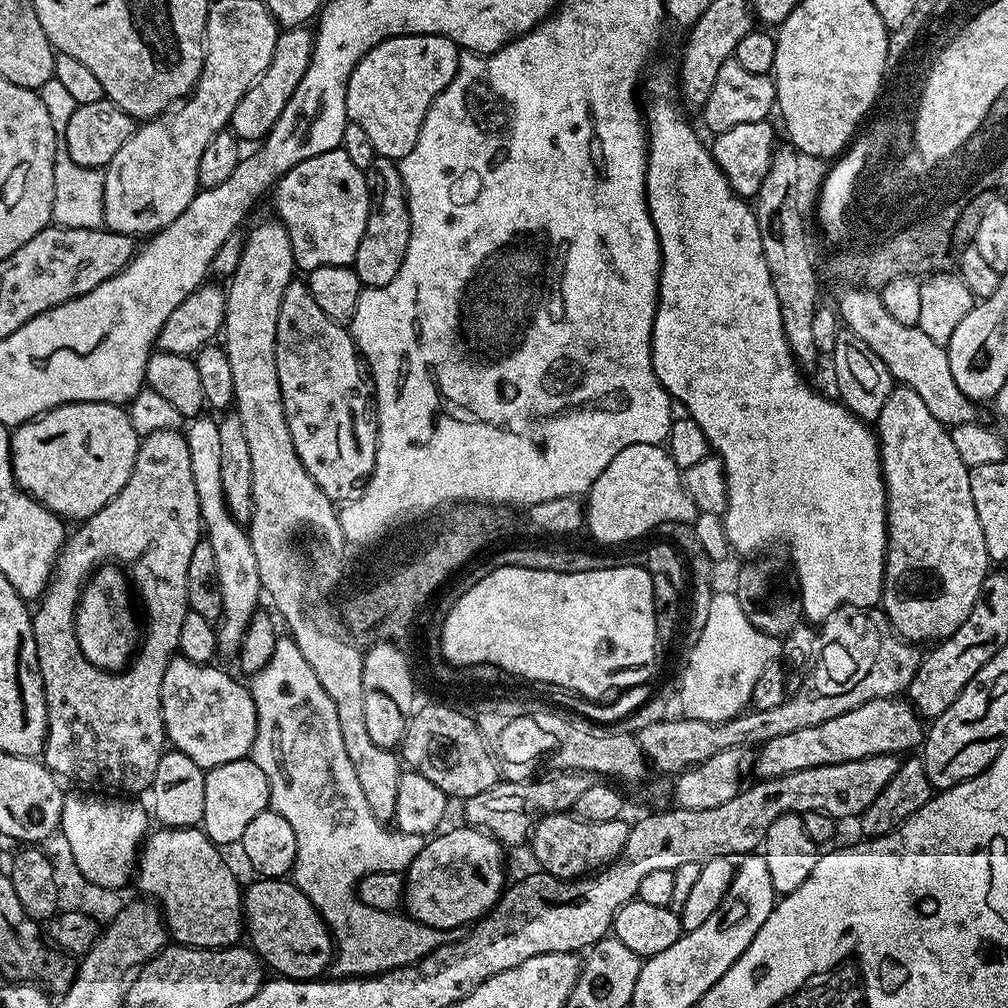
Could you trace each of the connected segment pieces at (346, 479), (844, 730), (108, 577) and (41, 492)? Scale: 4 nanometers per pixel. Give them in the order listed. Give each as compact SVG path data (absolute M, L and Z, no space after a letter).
M293 278L282 294L276 365L284 417L302 466L333 502L357 499L376 464L376 422L362 360L351 331L320 309L300 278Z
M878 698L858 706L854 710L846 710L846 714L838 714L838 718L830 718L830 722L818 722L818 726L805 726L802 730L793 730L790 734L782 734L782 738L770 738L770 742L759 745L754 756L754 772L761 780L778 778L798 770L810 770L814 766L830 766L838 762L854 762L871 756L895 756L908 754L911 748L919 749L926 735L922 717L907 699Z
M106 564L87 577L76 604L76 637L82 654L94 666L120 670L133 659L142 640L142 624L136 621L132 596L134 600L133 585L123 567Z
M70 402L59 404L33 420L15 425L12 442L12 469L18 486L42 506L65 521L83 522L106 506L130 478L141 437L134 430L127 411L121 405L106 402Z

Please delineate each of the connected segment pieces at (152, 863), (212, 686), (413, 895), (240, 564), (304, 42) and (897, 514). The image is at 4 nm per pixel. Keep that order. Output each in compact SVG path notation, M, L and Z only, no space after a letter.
M160 826L157 829L145 839L140 849L134 884L158 905L171 939L173 936L177 945L190 948L239 945L246 928L242 884L236 881L231 866L220 857L221 849L199 827Z
M175 655L162 674L162 718L164 735L173 749L198 762L202 769L222 766L222 762L243 760L254 746L258 714L251 687L239 684L215 663L195 664Z
M463 827L433 835L406 869L402 908L420 924L441 930L463 929L488 913L506 887L505 849L500 841L479 828Z
M201 414L187 421L186 435L188 437L188 449L190 450L190 474L194 474L194 490L198 490L200 499L200 519L206 539L214 549L214 558L217 559L219 589L222 590L223 614L217 625L217 649L224 655L233 655L240 649L245 632L251 622L251 618L258 611L260 604L258 600L263 588L261 579L258 578L258 562L254 559L254 546L250 542L245 525L235 520L224 501L222 492L222 441L218 435L218 423L211 420L208 414Z
M311 27L286 28L280 31L274 42L274 58L270 58L270 66L266 66L262 78L258 78L258 82L254 82L254 86L250 86L246 94L242 94L242 102L234 106L230 130L237 140L259 142L268 135L274 122L278 122L278 114L282 114L286 102L290 102L290 94L294 94L298 82L302 82L302 74L306 74L306 66L310 66L315 45Z
M893 387L882 406L880 417L874 422L874 431L880 446L880 470L884 473L884 489L888 499L888 549L884 559L884 589L880 595L880 604L888 615L889 622L892 623L891 631L901 640L939 642L954 634L954 630L958 630L958 626L966 622L970 610L974 610L976 601L980 598L982 582L990 574L986 538L982 538L982 522L978 522L978 510L974 510L974 498L970 494L970 470L964 465L962 458L958 458L958 450L954 450L951 431L941 424L938 418L934 418L934 414L930 414L926 402L922 402L922 398L918 398L918 394L914 394L912 388Z

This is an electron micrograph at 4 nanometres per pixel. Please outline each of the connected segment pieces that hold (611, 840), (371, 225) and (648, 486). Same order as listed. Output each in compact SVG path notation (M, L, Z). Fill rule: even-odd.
M553 812L550 816L543 816L536 823L530 837L532 844L532 856L537 860L539 867L552 876L560 880L575 880L579 877L589 875L593 870L599 870L606 864L611 864L619 856L620 852L626 846L628 837L629 821L621 818L619 820L581 820L575 814L568 812Z
M376 156L366 170L368 177L368 217L362 242L358 242L358 254L354 265L364 288L381 288L386 282L394 282L394 274L402 270L406 250L410 242L410 210L404 183L397 161Z
M635 444L626 446L626 450L618 450L610 466L598 474L586 493L586 532L600 544L624 544L627 540L636 540L659 524L691 525L697 515L697 506L684 488L681 469L672 461L667 447L659 444Z

